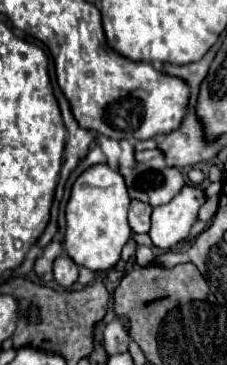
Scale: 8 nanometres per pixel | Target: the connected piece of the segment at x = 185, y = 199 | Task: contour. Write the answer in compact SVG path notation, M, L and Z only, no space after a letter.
M186 184L168 204L156 206L152 210L152 228L148 236L152 244L160 250L170 250L178 242L182 242L190 226L198 218L200 206L206 202L206 194L200 186Z

